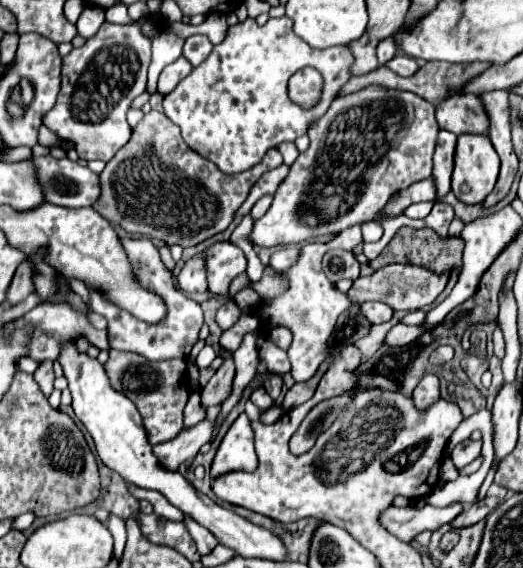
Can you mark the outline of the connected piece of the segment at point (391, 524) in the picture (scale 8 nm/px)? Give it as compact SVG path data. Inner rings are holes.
M428 503L422 509L392 507L392 509L386 509L382 513L380 521L392 535L410 543L422 531L436 531L442 525L450 523L462 511L462 507L464 507L462 503L450 503L442 509L432 507Z

